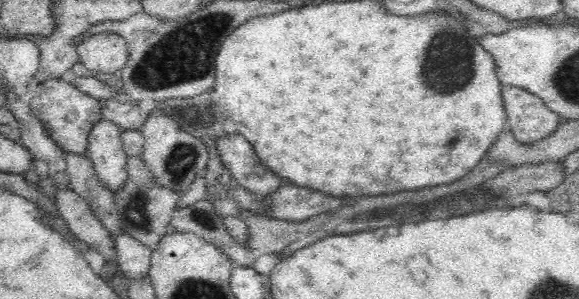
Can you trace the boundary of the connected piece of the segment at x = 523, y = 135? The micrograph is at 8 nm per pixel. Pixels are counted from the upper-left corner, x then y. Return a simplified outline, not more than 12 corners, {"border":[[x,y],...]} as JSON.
{"border":[[502,86],[501,101],[516,141],[548,137],[559,116],[540,97]]}

